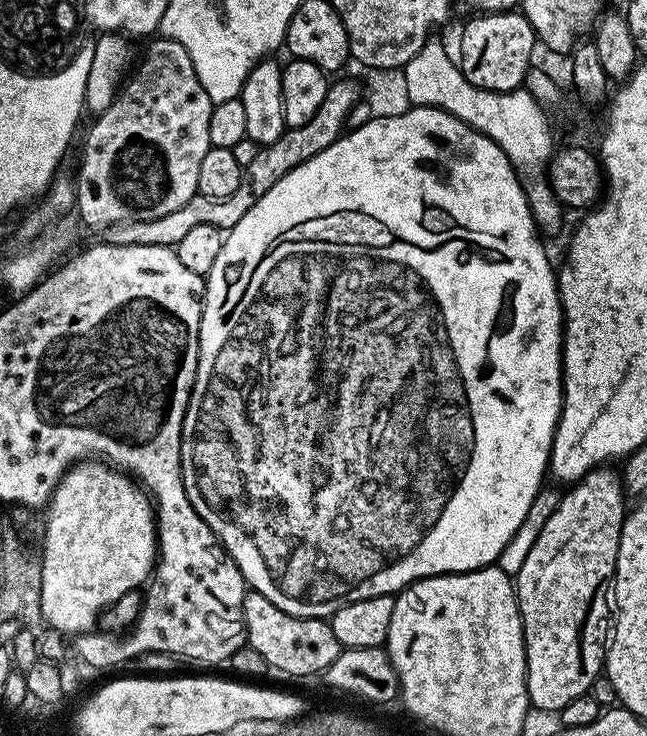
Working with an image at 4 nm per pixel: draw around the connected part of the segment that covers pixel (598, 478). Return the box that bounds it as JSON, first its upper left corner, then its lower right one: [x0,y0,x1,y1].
[514,466,626,714]

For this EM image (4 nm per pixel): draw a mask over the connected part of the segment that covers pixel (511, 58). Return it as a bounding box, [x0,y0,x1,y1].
[460,11,538,91]

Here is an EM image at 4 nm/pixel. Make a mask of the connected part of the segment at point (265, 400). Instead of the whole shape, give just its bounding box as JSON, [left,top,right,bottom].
[180,106,564,620]

